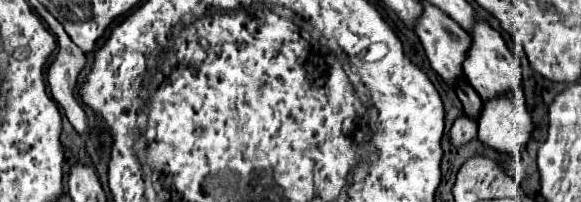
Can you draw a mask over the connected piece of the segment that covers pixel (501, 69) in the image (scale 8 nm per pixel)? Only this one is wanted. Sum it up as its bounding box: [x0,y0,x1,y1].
[463,18,521,98]

